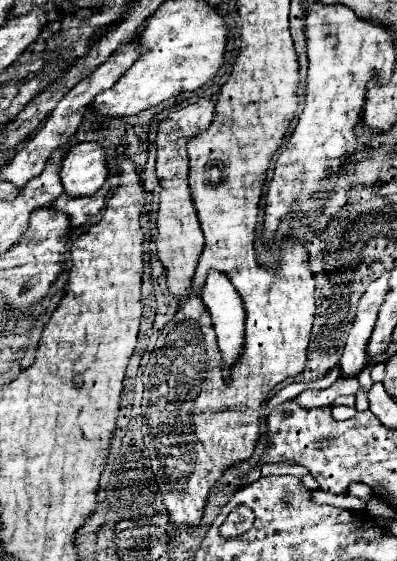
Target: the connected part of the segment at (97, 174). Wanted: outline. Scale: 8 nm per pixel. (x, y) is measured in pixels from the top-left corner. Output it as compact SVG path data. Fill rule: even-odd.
M89 142L71 146L61 160L59 176L67 196L95 194L107 178L103 148Z

